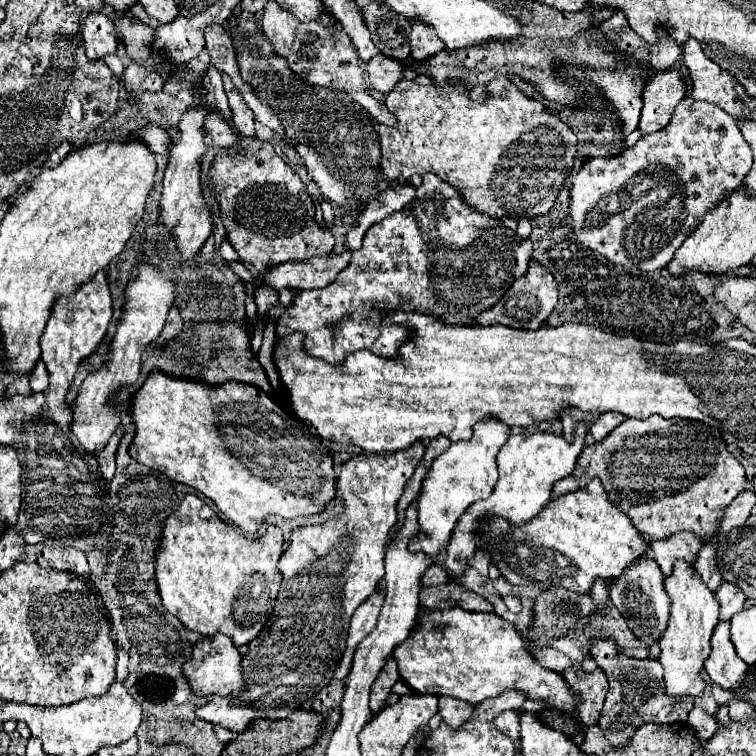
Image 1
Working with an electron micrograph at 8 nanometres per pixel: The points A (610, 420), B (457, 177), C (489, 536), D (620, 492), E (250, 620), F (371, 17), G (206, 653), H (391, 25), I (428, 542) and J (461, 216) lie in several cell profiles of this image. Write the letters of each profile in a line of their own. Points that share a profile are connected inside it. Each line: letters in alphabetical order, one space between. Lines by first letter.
A
B
C
D
E
F H
G
I
J

